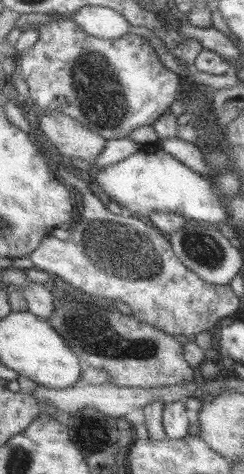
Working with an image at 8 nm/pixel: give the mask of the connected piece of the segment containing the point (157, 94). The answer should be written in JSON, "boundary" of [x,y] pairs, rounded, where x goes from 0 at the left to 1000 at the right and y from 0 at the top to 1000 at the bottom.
{"boundary":[[[246,38],[230,44],[205,44],[148,55],[160,70],[152,89],[127,97],[111,108],[86,112],[78,122],[66,122],[70,146],[82,156],[94,156],[102,173],[119,181],[119,215],[135,219],[164,236],[205,238],[209,234],[250,234],[279,241],[287,247],[328,253],[348,266],[361,266],[373,274],[398,276],[398,283],[430,289],[439,295],[463,295],[475,291],[529,289],[533,283],[561,274],[561,268],[619,266],[635,255],[656,253],[680,236],[705,228],[705,219],[746,200],[742,186],[742,158],[680,143],[652,127],[635,101],[594,86],[586,78],[553,74],[549,70],[520,70],[512,76],[496,76],[480,84],[447,84],[406,80],[365,72],[344,59],[332,59],[295,38]]]}

